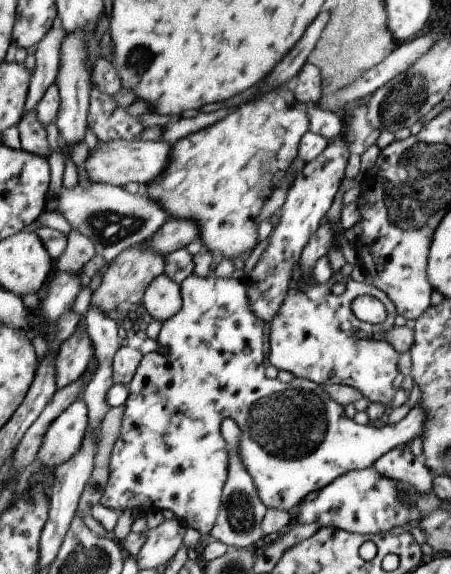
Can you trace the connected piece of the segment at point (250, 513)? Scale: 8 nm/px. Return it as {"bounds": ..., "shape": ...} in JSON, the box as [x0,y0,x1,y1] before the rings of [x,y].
{"bounds":[208,418,267,549],"shape":[[[224,418],[220,424],[220,432],[228,448],[228,465],[226,479],[220,492],[220,505],[218,506],[216,519],[208,533],[211,538],[226,544],[229,548],[251,549],[254,542],[263,537],[260,522],[267,507],[259,500],[253,481],[238,457],[240,430],[237,428],[235,421]]]}

